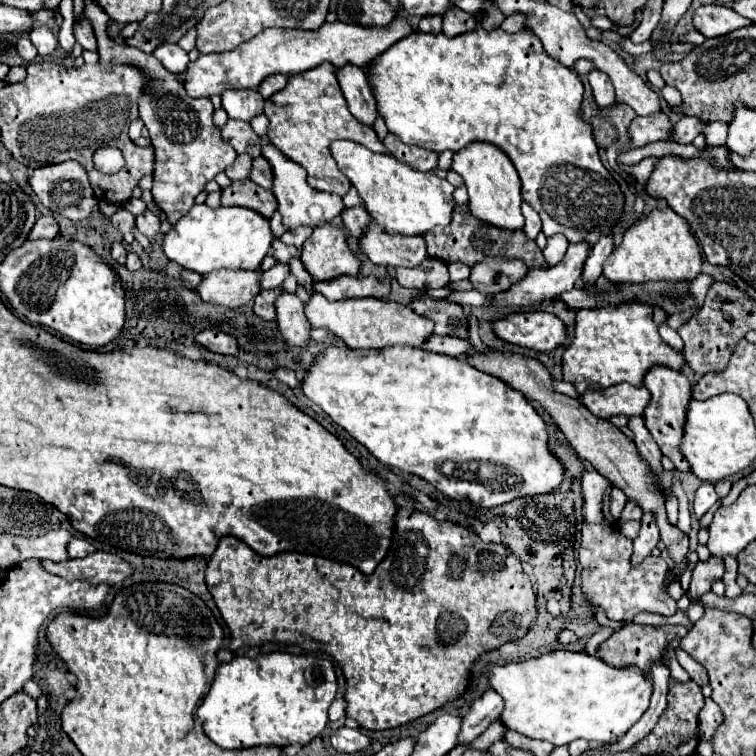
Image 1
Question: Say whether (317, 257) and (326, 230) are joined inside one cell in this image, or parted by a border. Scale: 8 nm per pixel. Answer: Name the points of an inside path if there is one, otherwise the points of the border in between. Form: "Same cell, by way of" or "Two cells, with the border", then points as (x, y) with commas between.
Same cell, by way of (323, 244)

